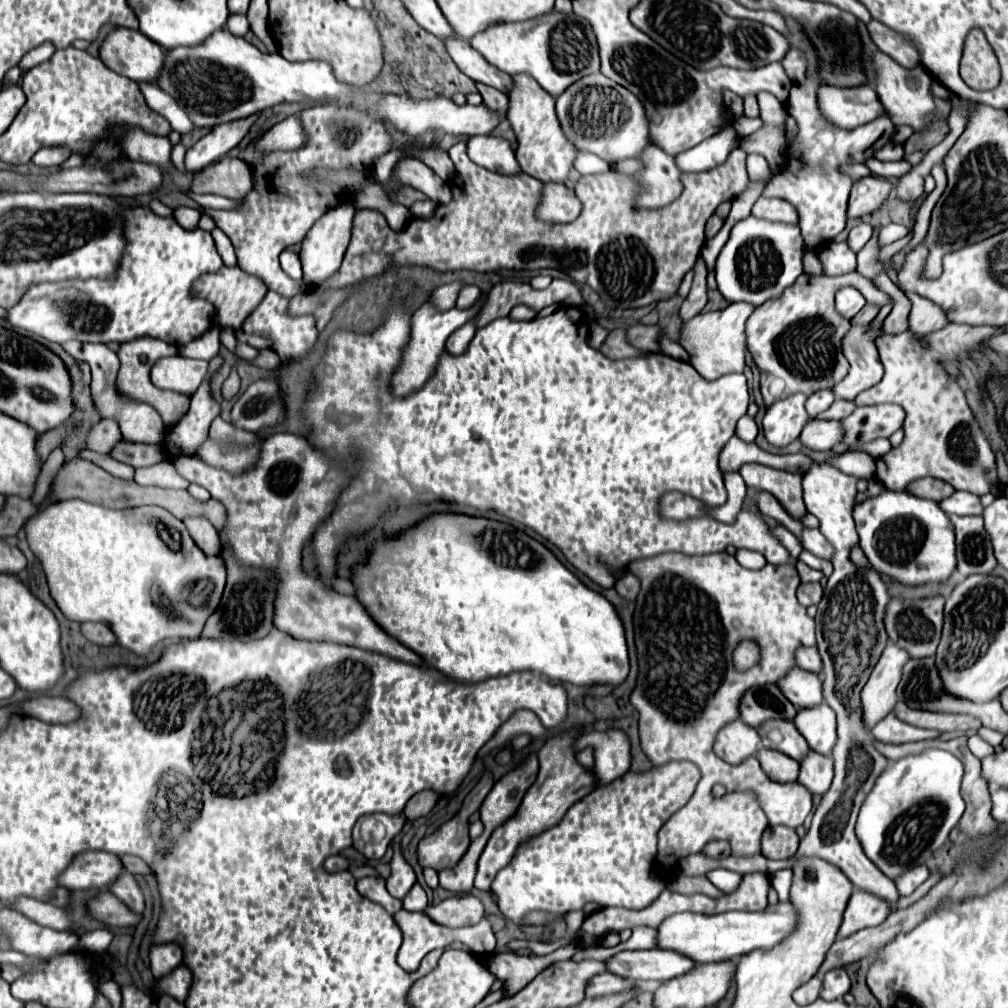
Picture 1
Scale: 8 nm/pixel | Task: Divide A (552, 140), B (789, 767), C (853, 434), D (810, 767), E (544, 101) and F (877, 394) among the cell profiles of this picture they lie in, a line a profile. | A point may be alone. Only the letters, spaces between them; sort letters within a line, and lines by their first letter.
A E
B
C
D
F

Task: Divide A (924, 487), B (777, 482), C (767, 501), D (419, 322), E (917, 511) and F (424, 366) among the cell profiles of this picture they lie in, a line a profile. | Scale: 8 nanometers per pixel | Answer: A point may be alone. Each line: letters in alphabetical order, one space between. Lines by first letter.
A
B
C
D F
E

